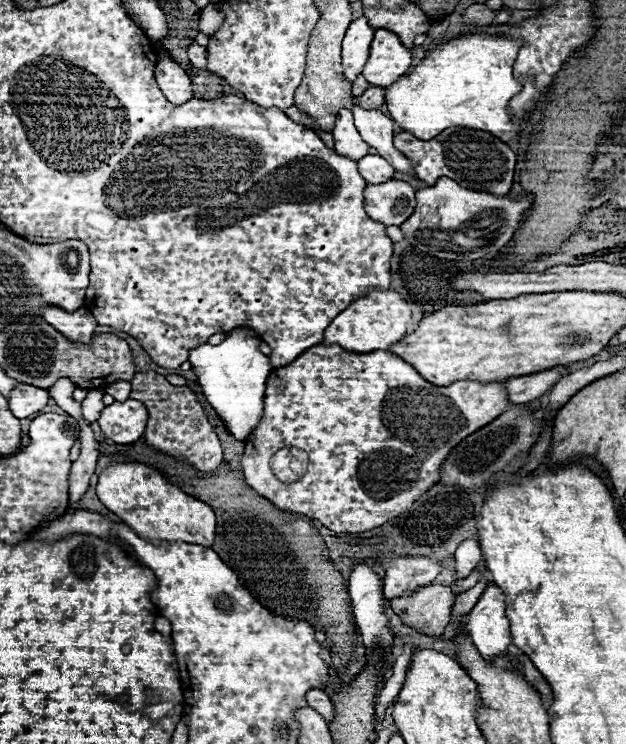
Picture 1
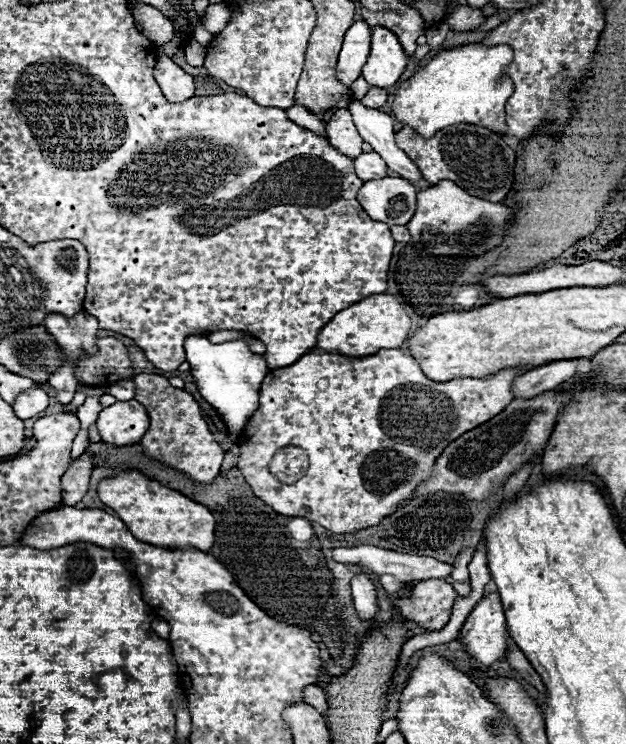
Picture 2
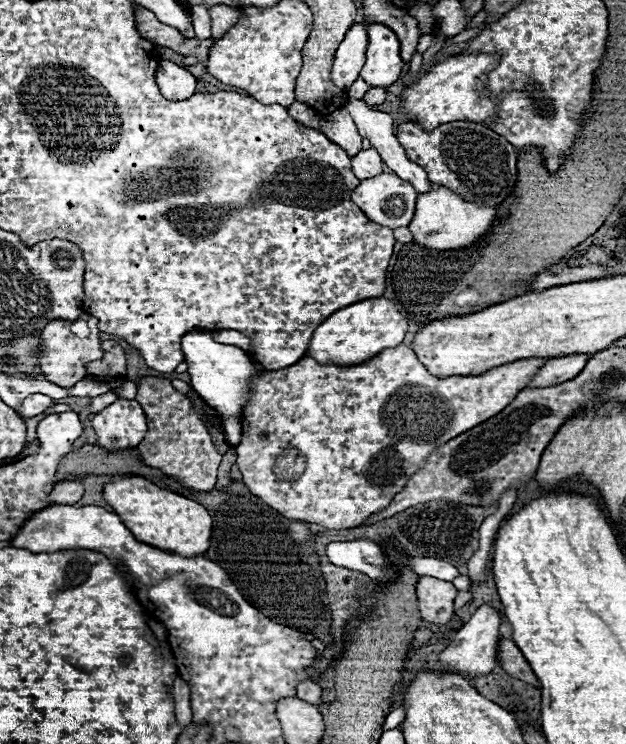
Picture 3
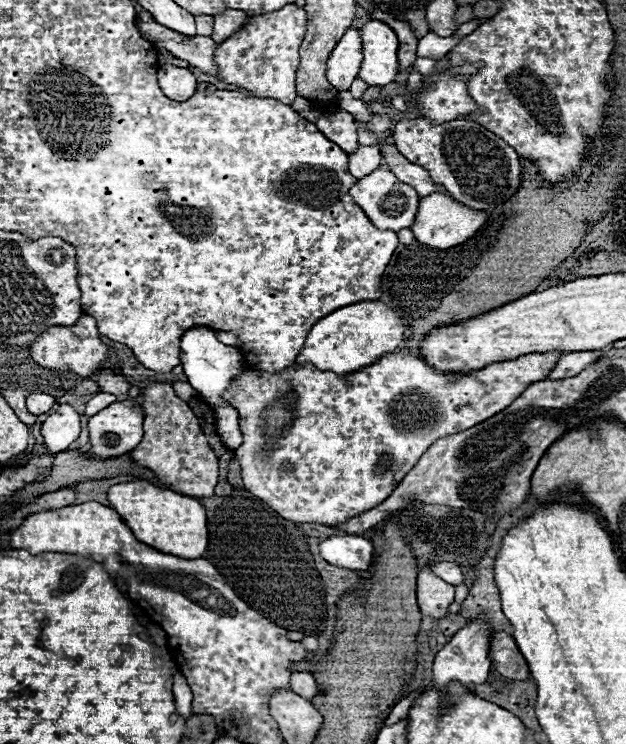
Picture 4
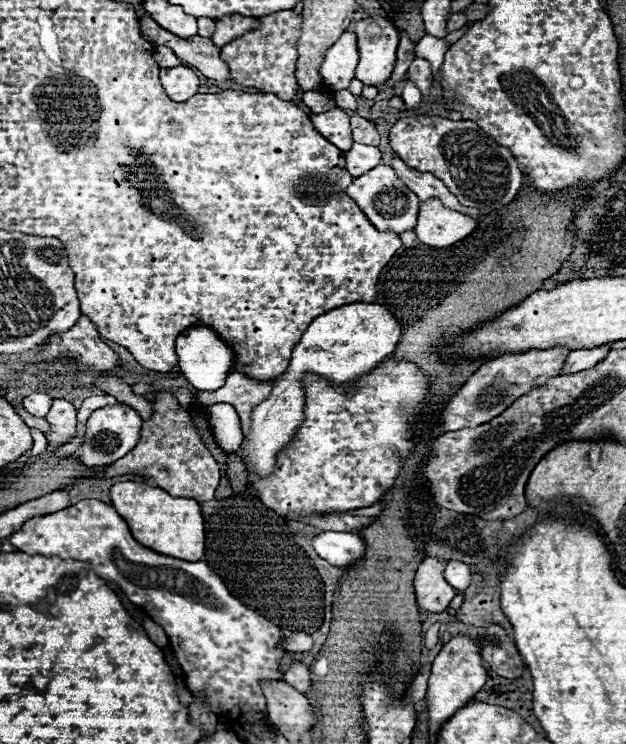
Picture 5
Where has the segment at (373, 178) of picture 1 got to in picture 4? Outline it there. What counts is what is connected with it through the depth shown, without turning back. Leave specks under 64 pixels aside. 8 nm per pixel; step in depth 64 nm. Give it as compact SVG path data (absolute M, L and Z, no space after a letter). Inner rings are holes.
M360 146L356 152L352 152L348 156L350 174L354 178L368 176L376 168L380 168L380 160L382 160L382 154L380 154L378 146Z

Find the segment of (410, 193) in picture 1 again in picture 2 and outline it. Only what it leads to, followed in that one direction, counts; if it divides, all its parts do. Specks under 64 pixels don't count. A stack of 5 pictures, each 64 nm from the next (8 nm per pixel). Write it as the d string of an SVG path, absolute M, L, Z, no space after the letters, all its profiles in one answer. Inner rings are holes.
M404 178L368 180L358 190L358 202L366 214L388 226L404 226L416 210L416 188Z

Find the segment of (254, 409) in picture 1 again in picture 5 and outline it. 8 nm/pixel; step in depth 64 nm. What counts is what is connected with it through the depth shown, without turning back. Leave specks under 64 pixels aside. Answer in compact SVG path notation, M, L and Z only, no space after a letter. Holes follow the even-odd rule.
M188 326L178 338L176 338L176 354L178 354L178 366L182 374L188 378L188 382L206 392L214 392L216 388L222 388L226 376L232 370L234 354L228 344L224 344L214 330L208 326Z

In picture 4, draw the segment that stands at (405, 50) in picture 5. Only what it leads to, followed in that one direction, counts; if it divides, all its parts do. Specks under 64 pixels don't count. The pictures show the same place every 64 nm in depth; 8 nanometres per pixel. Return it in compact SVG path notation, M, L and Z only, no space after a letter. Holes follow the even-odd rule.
M374 10L372 18L384 20L384 22L396 32L396 36L398 36L398 40L400 40L400 48L398 48L398 68L400 68L400 70L410 68L410 66L414 64L414 60L416 60L416 44L418 44L418 40L414 38L414 32L410 30L408 22L396 20L394 16L390 16L390 14L386 14L386 12L380 12L380 10Z

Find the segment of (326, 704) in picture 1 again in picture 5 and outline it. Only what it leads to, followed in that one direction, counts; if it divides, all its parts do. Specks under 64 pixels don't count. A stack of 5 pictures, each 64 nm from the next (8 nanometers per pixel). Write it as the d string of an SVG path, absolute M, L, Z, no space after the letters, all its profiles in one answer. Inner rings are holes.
M292 660L288 670L284 670L284 680L288 684L292 684L298 692L308 692L308 688L310 688L310 670L302 662Z

